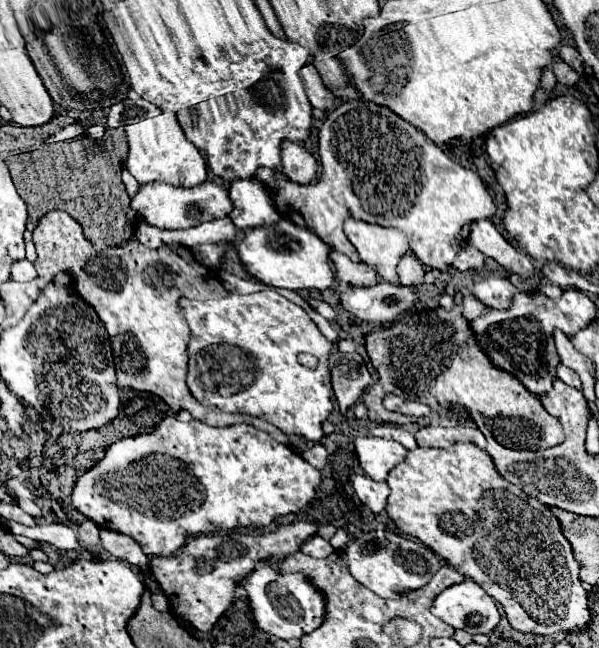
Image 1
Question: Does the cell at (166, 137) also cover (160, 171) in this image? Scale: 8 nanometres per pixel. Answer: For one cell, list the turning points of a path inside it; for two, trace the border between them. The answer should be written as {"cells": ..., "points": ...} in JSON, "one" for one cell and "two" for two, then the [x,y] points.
{"cells":"one","points":[[167,161]]}

